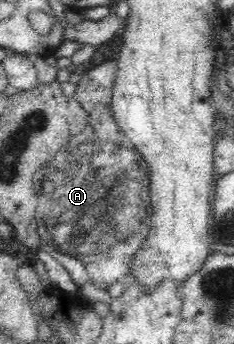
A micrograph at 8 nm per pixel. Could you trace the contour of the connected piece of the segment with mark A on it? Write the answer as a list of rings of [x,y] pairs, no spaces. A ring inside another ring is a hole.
[[[107,61],[81,77],[73,96],[88,113],[87,125],[81,133],[70,137],[54,159],[40,167],[34,177],[39,194],[36,222],[40,237],[47,238],[61,253],[79,258],[86,266],[88,283],[105,291],[119,277],[127,277],[131,258],[145,241],[151,225],[148,165],[133,142],[118,128],[112,114],[112,87],[117,71],[116,61]]]

